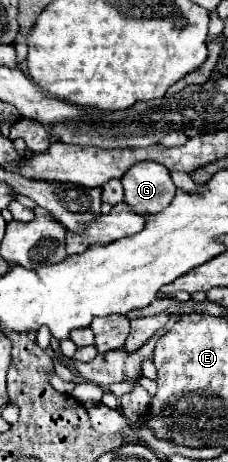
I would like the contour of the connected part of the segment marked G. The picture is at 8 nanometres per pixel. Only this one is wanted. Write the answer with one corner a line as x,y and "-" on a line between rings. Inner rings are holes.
158,162
136,164
122,176
126,204
136,214
156,214
174,198
174,182
166,166

